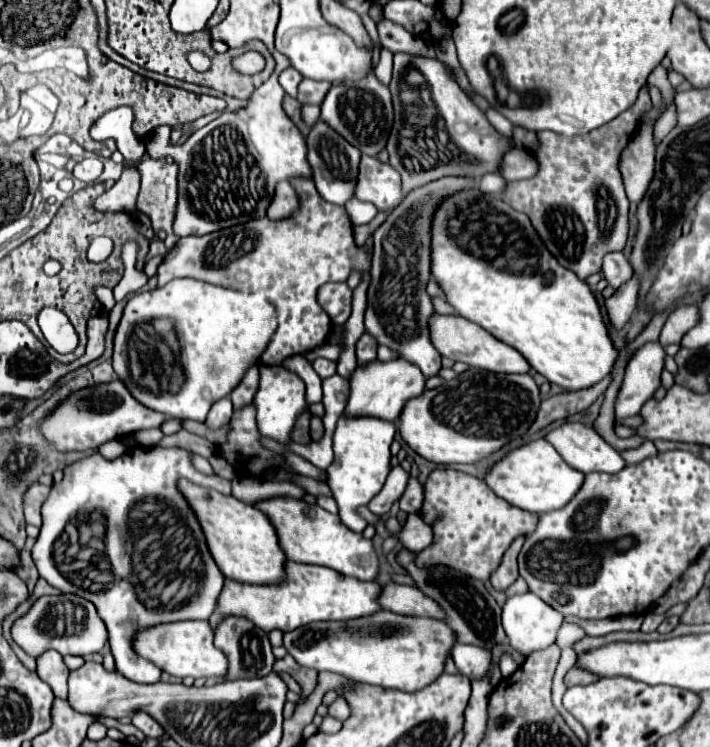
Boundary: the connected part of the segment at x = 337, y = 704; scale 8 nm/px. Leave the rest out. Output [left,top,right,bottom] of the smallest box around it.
[328,698,350,720]

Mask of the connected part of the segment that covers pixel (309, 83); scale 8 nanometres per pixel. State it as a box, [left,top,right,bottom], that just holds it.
[298,80,330,104]

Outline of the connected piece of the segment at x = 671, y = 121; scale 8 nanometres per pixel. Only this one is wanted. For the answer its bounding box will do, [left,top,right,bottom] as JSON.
[654,102,677,146]

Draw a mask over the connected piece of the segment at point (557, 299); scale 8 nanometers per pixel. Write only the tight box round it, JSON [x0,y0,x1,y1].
[430,188,618,390]

